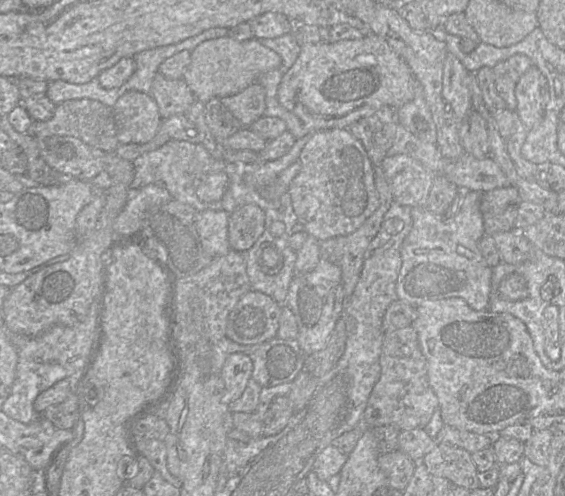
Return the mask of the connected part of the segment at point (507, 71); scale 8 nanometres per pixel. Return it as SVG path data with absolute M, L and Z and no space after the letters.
M515 54L492 68L497 93L505 101L507 109L516 111L516 85L520 77L532 65L531 60L526 55Z

